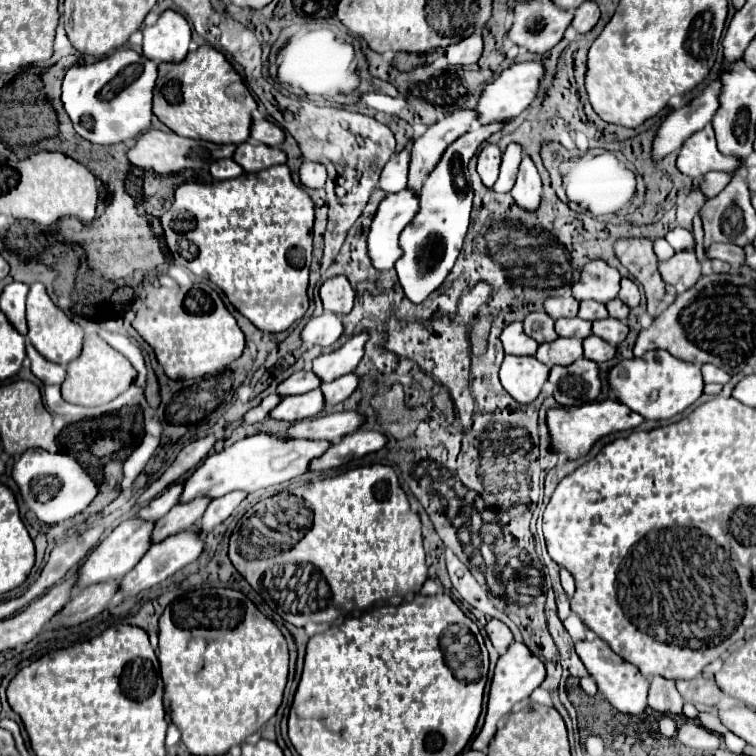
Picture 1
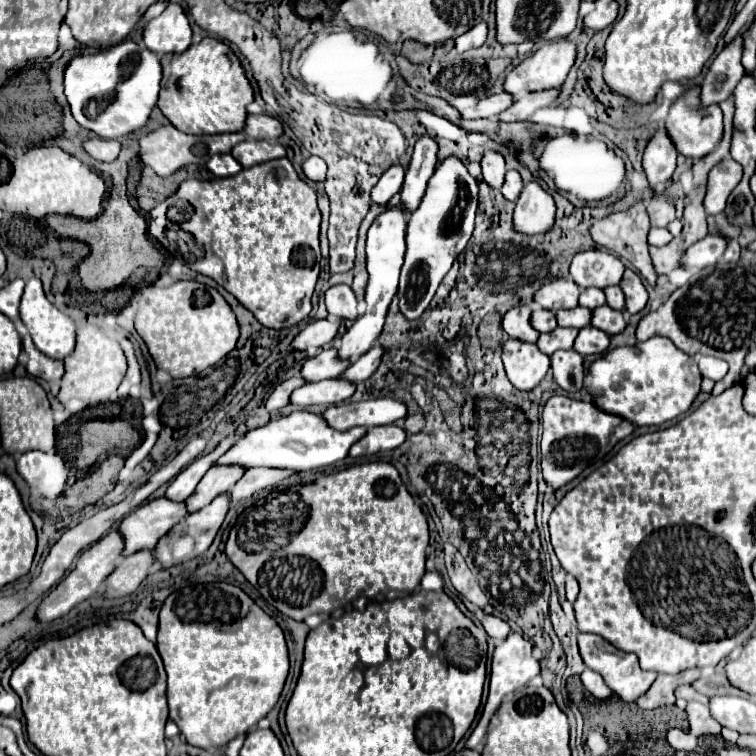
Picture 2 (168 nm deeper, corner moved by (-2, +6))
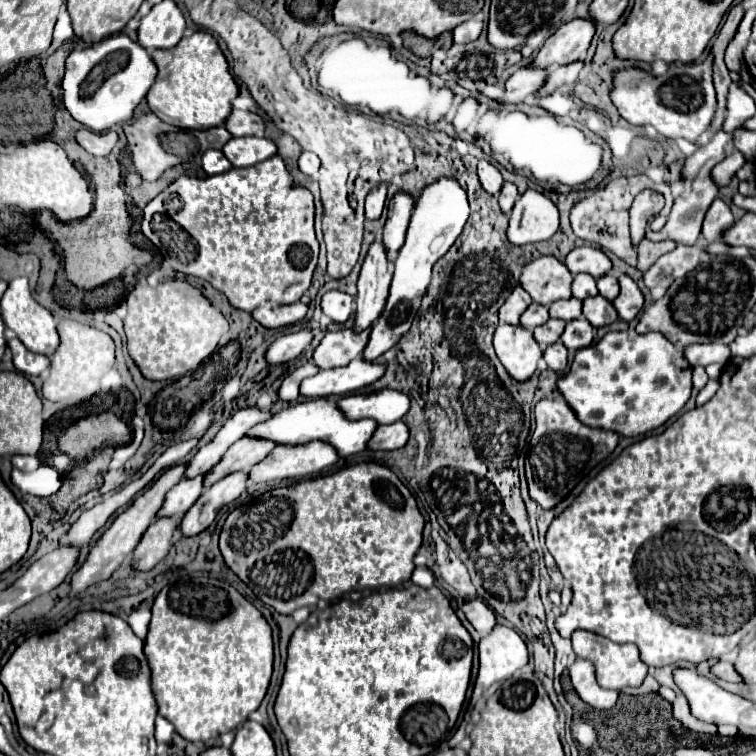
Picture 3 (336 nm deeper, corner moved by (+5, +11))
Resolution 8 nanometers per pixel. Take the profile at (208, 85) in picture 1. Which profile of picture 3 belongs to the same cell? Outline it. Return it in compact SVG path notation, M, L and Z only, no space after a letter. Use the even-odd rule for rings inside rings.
M195 32L171 50L155 50L153 62L159 74L147 94L147 102L153 114L163 122L187 130L207 130L227 120L231 114L231 100L237 98L239 86L229 72L225 54L209 32Z

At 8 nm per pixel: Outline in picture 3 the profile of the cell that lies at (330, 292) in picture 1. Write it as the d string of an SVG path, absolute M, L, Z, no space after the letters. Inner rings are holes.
M329 290L321 298L321 308L331 320L345 322L353 312L353 296L341 290Z

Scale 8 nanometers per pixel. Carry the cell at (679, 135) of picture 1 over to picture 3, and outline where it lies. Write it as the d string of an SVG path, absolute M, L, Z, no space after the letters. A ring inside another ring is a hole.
M645 190L639 196L635 196L635 202L631 206L631 236L633 236L633 244L639 244L639 240L645 236L647 222L661 212L663 204L665 204L663 196L657 194L655 190Z

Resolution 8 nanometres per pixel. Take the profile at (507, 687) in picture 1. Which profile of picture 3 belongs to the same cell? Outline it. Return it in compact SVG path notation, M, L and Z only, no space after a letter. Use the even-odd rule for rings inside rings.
M497 624L493 632L479 642L479 672L473 698L481 698L491 684L511 678L527 662L529 654L523 638L515 630Z

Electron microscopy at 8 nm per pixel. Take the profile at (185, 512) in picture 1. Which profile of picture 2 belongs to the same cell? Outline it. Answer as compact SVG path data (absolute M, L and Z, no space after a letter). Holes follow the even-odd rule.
M214 465L198 483L196 491L186 499L188 511L194 513L202 507L206 507L212 499L216 499L220 493L226 493L232 489L232 485L246 473L246 469L240 469L240 465Z

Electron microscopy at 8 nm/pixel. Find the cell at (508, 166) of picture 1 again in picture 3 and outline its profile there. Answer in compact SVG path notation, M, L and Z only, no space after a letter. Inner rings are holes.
M505 182L503 188L501 188L501 192L499 192L499 204L501 204L503 212L507 212L507 214L511 212L511 208L513 208L517 196L519 196L517 186L515 186L513 182Z

